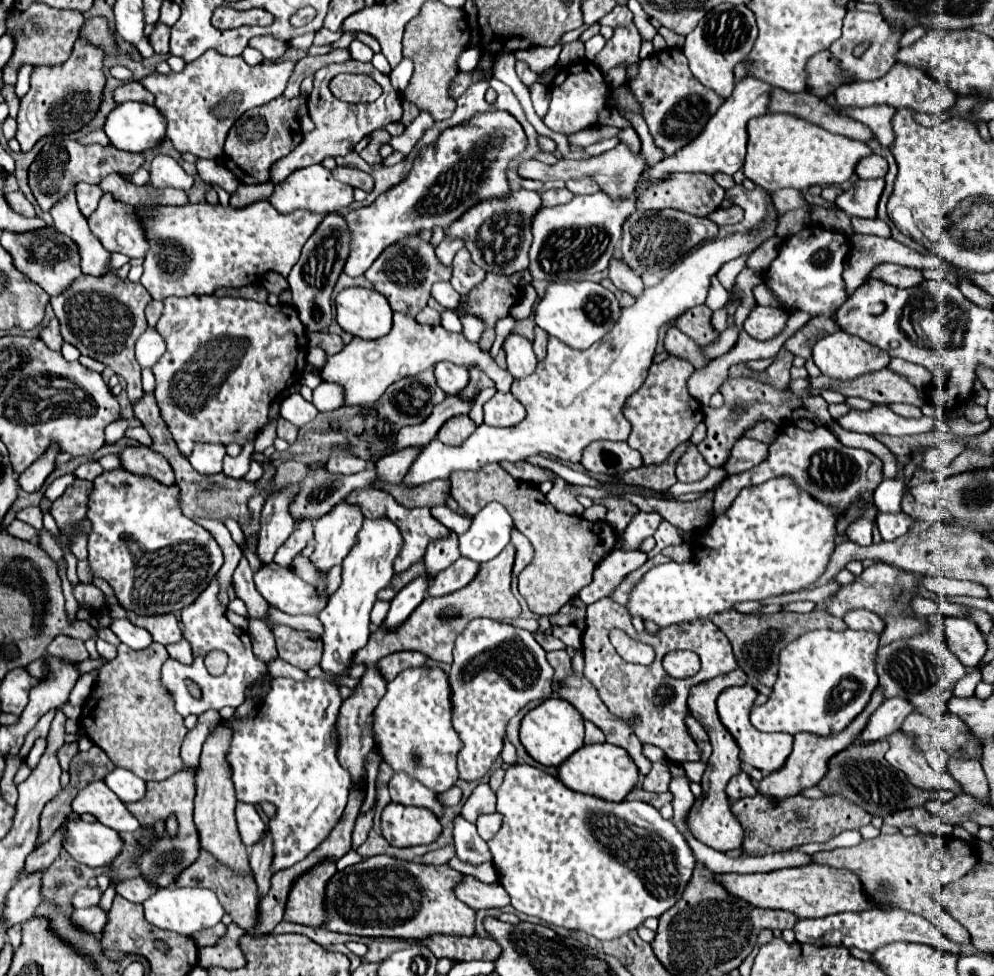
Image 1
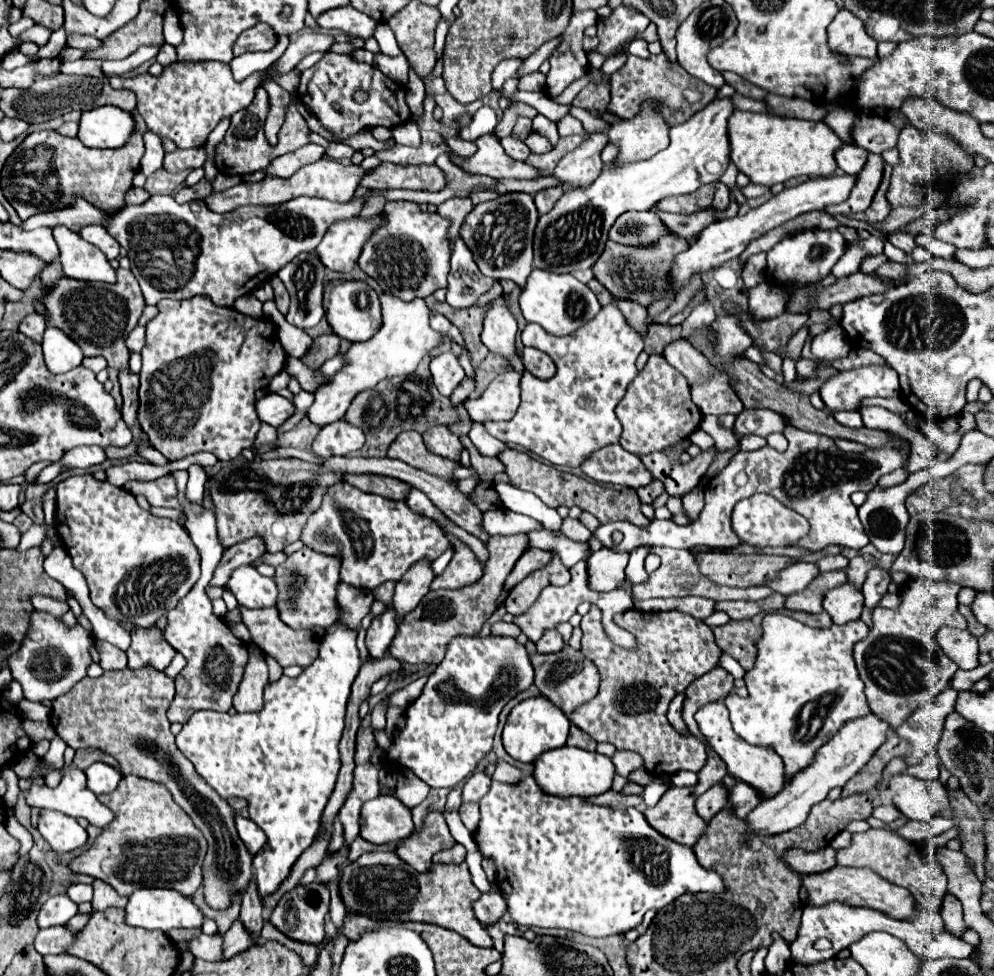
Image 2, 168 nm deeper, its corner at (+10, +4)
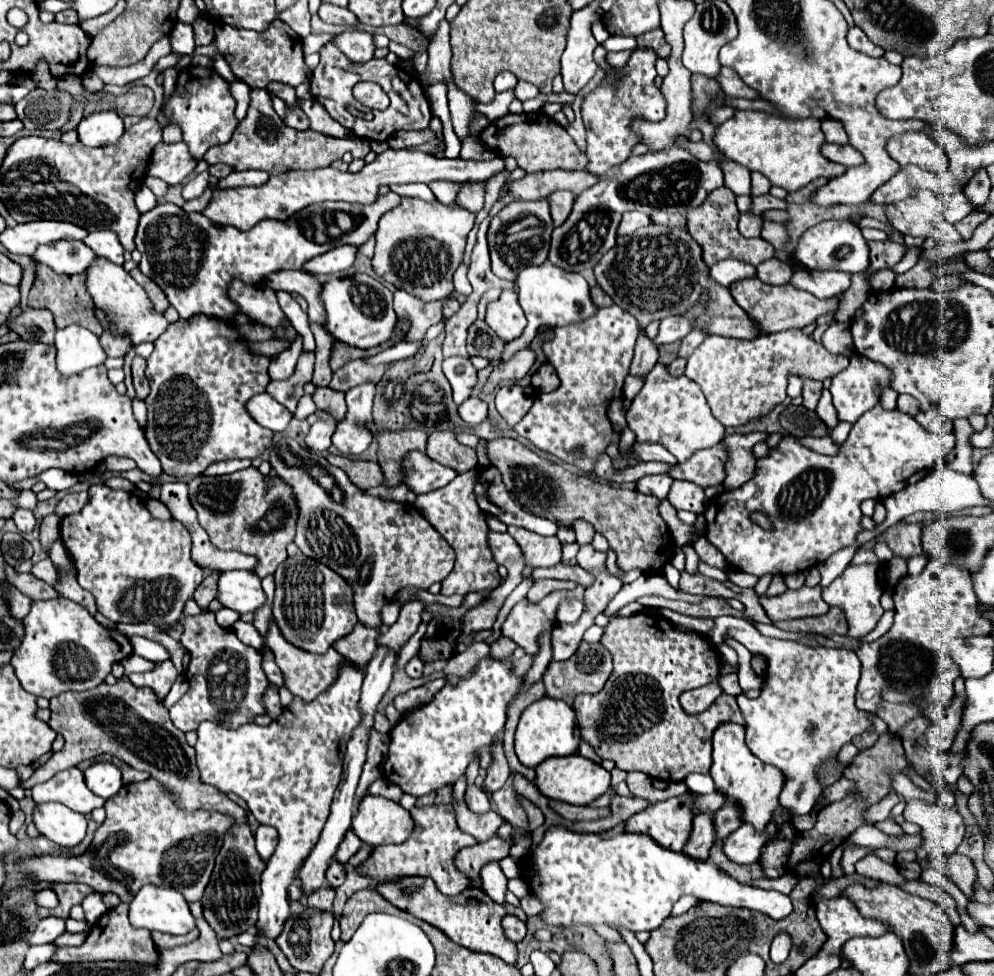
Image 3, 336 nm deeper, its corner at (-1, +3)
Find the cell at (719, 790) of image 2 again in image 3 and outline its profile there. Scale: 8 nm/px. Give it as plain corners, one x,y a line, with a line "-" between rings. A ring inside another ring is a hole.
699,814
693,818
693,830
691,838
687,840
687,846
683,848
683,854
699,860
709,858
709,850
715,842
715,830
711,824
711,814

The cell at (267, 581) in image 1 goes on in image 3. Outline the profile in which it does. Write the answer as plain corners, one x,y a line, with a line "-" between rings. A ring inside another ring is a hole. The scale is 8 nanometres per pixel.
249,570
219,572
217,600
223,608
231,608
239,614
255,612
265,602
261,580

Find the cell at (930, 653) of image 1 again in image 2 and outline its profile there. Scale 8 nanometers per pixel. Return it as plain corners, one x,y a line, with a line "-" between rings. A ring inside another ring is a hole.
912,577
902,585
902,605
896,609
876,607
874,609
874,627
868,637
854,645
854,661
860,671
860,679
864,681
866,697
870,709
890,723
890,727
898,727
914,709
930,705
952,681
956,673
956,665
944,655
944,651
936,645
936,633
940,625
967,628
967,621
958,613
956,595
960,591
958,583
936,583
922,577

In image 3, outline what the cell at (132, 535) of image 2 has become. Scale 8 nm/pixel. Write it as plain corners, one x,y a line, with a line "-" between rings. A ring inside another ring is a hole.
107,484
89,488
87,506
61,520
61,540
75,564
77,582
97,600
97,610
111,622
123,624
175,624
181,618
185,602
203,580
203,568
191,560
191,536
177,520
157,520
149,514
143,500
131,492
111,490

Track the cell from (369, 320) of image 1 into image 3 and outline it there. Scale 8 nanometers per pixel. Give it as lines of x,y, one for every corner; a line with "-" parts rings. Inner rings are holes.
353,274
347,278
333,278
321,286
321,302
325,308
323,328
339,342
357,346
357,348
373,348
389,340
395,326
395,310
393,310
393,294
375,278
367,274

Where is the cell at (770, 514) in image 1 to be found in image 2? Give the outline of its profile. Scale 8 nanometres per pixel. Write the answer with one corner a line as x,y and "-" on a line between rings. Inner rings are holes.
756,493
744,501
738,501
732,511
732,529
738,535
738,539
754,549
766,549
766,547
792,547
802,537
808,535
808,521
800,517
794,509
788,509
786,505
780,505
772,495
768,493

